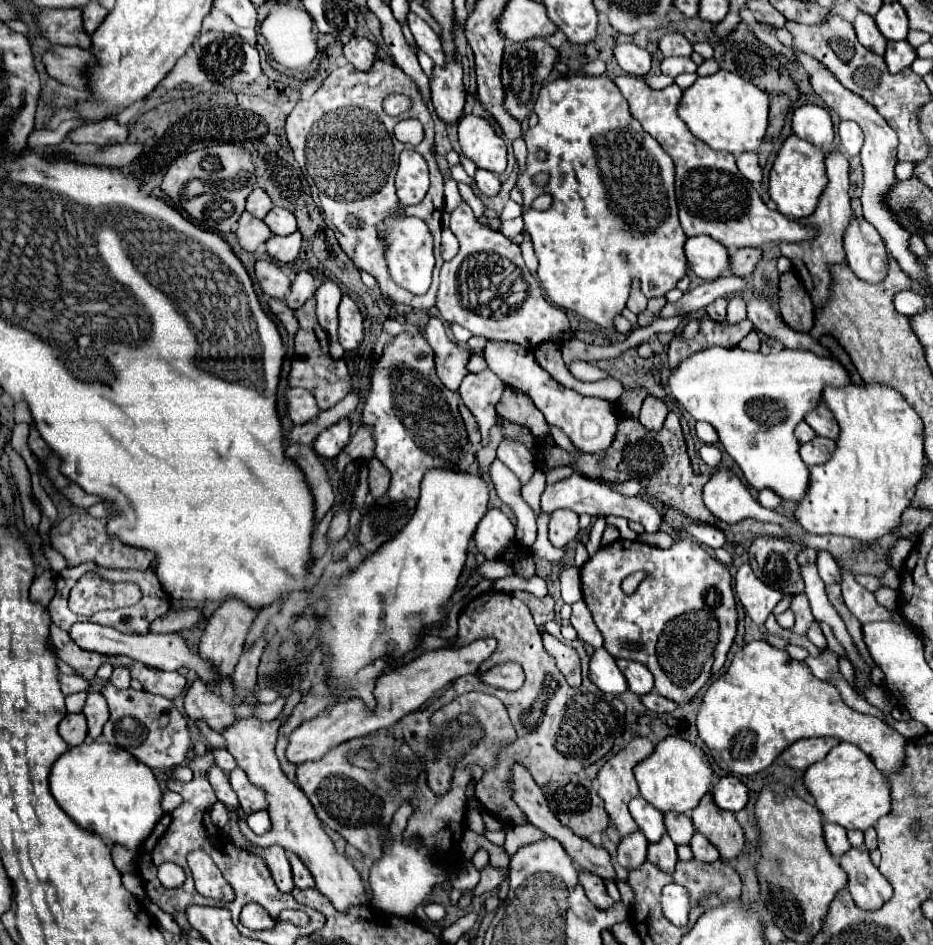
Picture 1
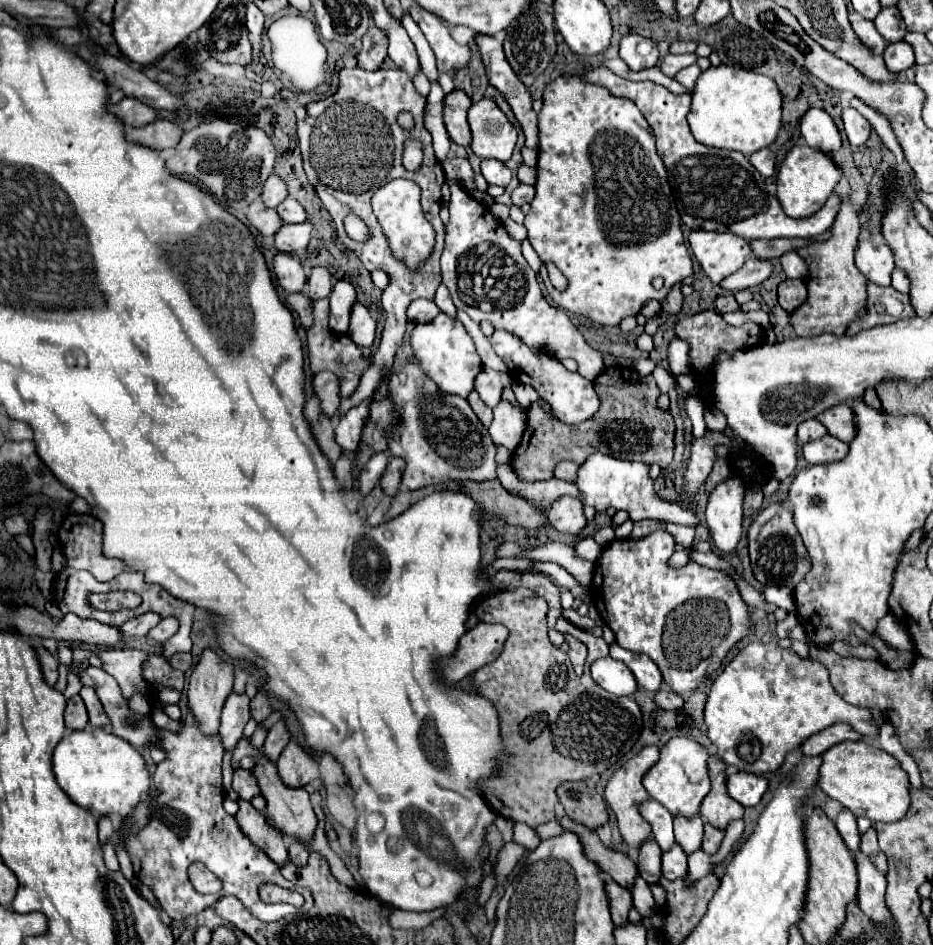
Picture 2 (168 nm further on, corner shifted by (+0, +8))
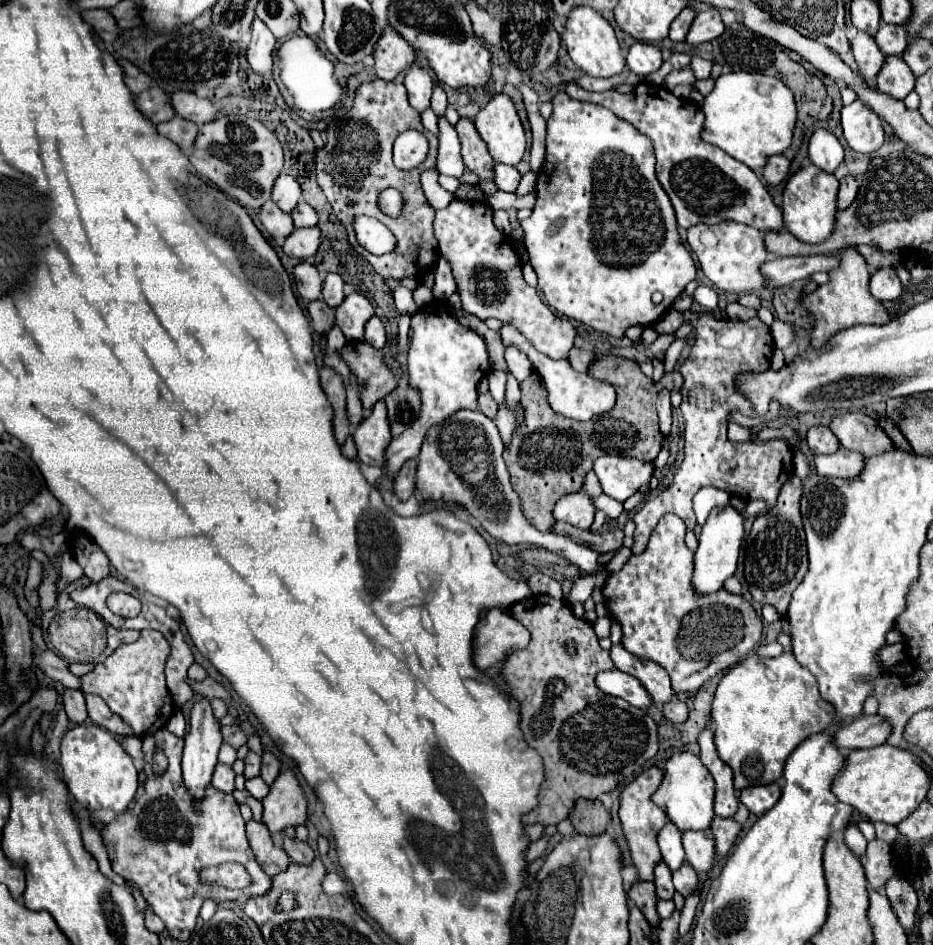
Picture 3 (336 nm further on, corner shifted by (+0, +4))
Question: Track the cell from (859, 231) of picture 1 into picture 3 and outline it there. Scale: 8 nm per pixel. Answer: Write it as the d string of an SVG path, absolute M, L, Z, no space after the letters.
M879 267L871 273L869 279L869 289L871 295L877 301L891 301L891 299L899 299L903 293L903 285L895 273L895 267Z

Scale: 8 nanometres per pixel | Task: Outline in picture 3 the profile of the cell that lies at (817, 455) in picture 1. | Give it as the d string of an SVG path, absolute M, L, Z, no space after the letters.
M839 447L835 453L829 455L815 455L813 463L819 475L827 477L855 477L863 469L863 455L845 447Z

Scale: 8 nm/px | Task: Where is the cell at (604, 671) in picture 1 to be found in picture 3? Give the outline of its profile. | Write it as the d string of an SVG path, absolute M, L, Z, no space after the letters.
M619 669L597 673L595 683L605 695L625 699L627 703L631 703L631 705L635 705L639 709L645 709L645 707L651 705L651 697L645 691L645 687L633 675L621 673Z

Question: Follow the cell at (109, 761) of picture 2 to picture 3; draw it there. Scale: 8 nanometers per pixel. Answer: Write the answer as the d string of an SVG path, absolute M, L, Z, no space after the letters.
M75 725L61 741L61 777L71 797L85 809L111 809L123 813L137 791L137 769L117 739L95 725Z

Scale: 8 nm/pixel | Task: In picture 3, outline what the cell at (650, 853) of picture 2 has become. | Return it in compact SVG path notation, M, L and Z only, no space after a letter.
M659 861L655 865L655 879L653 879L653 883L655 883L655 891L657 891L659 899L671 899L673 897L675 887L671 883L671 869L663 861Z

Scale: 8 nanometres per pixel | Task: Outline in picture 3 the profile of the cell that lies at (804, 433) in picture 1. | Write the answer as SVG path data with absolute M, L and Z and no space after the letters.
M811 427L807 431L807 445L813 453L833 453L839 449L837 437L831 433L829 427Z

